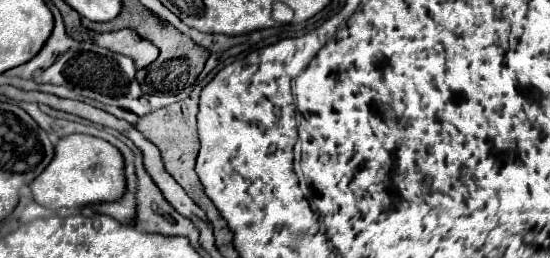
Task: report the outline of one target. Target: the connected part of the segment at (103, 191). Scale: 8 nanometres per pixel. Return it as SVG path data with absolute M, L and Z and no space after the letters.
M73 133L63 137L55 145L55 157L47 169L33 179L29 185L33 199L51 209L81 209L85 205L115 201L125 193L125 175L123 175L123 157L117 147L85 133Z

